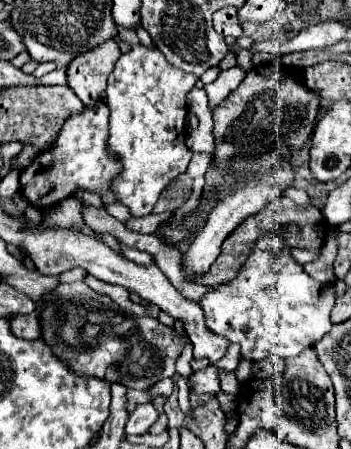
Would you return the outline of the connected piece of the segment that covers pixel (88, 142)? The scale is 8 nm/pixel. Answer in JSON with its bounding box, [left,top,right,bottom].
[20,104,120,208]

